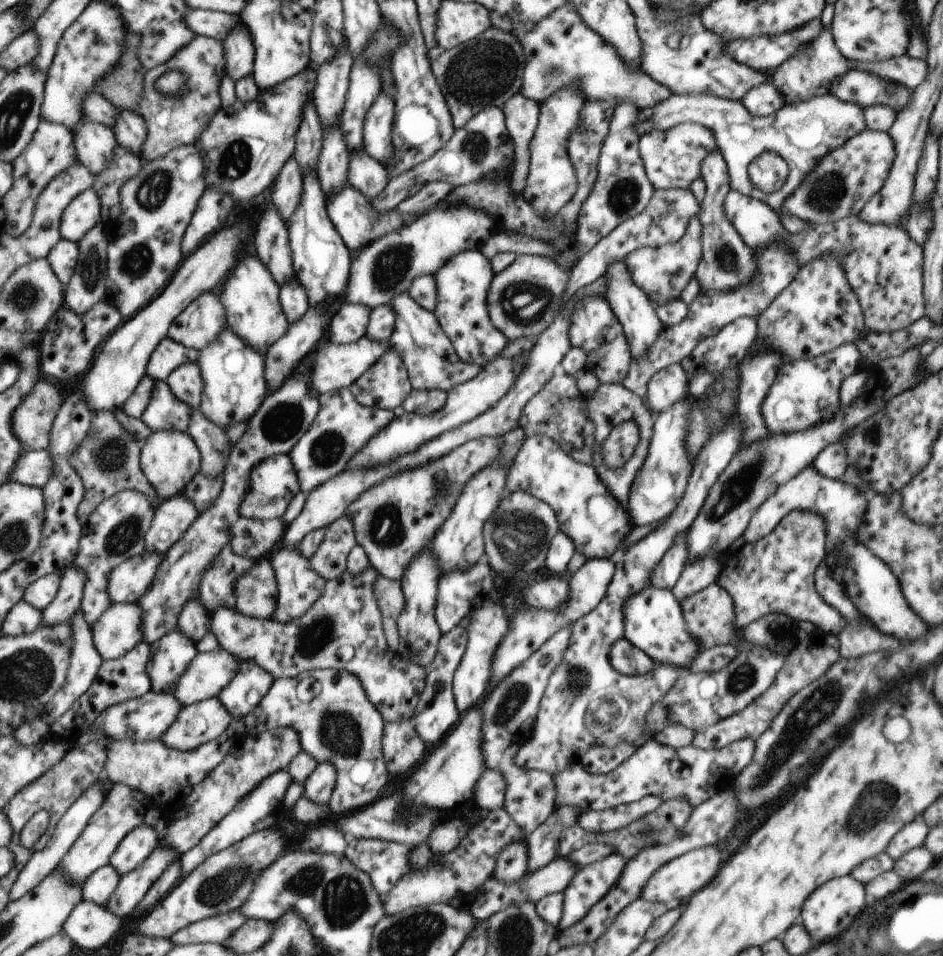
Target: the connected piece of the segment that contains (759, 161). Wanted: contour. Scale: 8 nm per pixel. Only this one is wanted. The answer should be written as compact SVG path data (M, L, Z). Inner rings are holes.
M764 151L754 157L748 165L747 173L756 188L771 194L786 184L789 166L777 152Z

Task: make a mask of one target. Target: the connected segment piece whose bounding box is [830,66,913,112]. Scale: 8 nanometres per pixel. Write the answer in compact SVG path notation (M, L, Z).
M850 68L846 74L834 80L830 94L840 100L860 105L862 108L881 104L891 106L896 112L910 100L913 89L896 84L879 76Z

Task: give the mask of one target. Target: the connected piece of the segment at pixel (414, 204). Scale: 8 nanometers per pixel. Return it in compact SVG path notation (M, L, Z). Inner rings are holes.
M432 181L424 183L413 196L404 199L397 209L403 213L422 213L443 201L454 187L448 182Z

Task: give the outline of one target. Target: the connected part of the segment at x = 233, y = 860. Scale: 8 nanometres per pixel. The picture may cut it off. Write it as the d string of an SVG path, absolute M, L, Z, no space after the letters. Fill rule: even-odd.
M276 828L264 829L262 832L252 833L244 840L209 856L204 862L200 863L200 866L197 866L188 876L184 877L180 884L173 888L146 916L142 916L138 920L138 932L144 936L170 939L178 931L182 931L191 924L200 922L202 919L208 919L220 913L236 911L242 908L249 900L255 883L263 873L263 870L266 870L284 852L286 846L292 844L290 840L286 844L286 840L288 838L282 836L282 833Z

